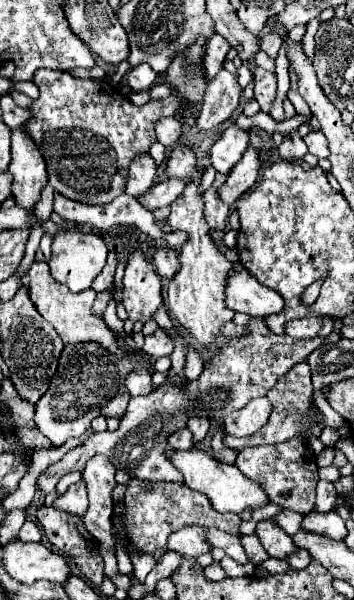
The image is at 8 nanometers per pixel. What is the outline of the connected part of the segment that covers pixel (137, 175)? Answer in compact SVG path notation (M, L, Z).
M148 152L136 156L136 160L132 160L132 164L128 168L126 194L138 196L138 194L146 192L154 184L154 174L156 174L154 158Z

